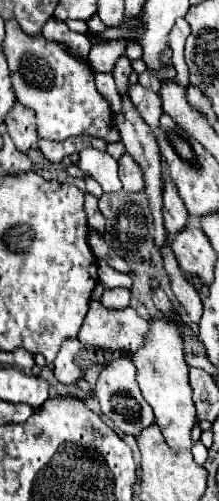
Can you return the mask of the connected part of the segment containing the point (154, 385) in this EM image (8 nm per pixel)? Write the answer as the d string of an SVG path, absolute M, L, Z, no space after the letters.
M171 318L151 320L151 336L147 336L147 344L133 354L133 364L137 366L137 382L143 392L143 398L149 402L155 414L155 424L161 428L161 434L169 448L173 450L191 450L195 444L191 438L191 430L195 426L195 404L191 400L189 386L189 366L183 358L183 340L175 330Z

